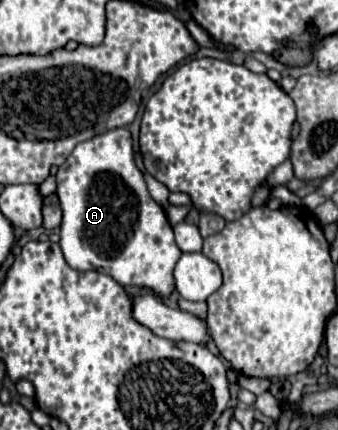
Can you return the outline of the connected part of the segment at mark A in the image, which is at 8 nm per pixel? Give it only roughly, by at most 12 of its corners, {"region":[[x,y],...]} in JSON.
{"region":[[127,128],[57,170],[71,268],[175,292],[183,252]]}

